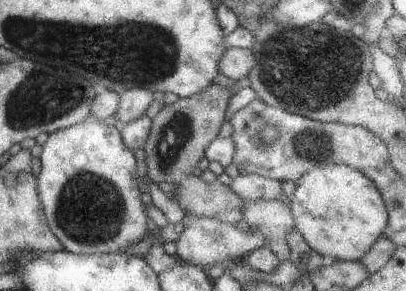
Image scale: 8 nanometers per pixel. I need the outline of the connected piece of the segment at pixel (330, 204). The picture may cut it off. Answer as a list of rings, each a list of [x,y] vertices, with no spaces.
[[[341,164],[305,172],[288,187],[286,202],[292,213],[293,229],[326,261],[357,262],[386,225],[386,207],[373,182],[366,174]]]

